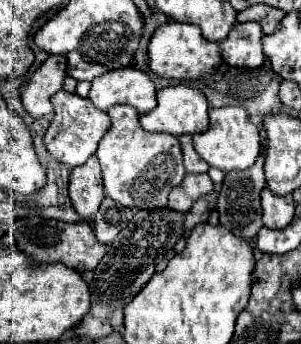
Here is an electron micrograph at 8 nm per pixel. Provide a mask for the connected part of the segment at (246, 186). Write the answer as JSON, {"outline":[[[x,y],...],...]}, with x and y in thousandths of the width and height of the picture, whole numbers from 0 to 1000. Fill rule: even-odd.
{"outline":[[[874,445],[854,456],[847,480],[814,491],[814,497],[761,497],[741,520],[728,573],[721,573],[721,613],[728,613],[728,642],[734,654],[761,660],[781,683],[801,683],[814,695],[847,695],[860,666],[874,660],[867,642],[867,584],[860,561],[880,544],[880,515],[874,515]]]}

